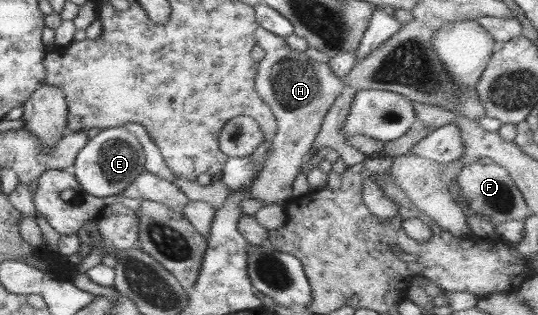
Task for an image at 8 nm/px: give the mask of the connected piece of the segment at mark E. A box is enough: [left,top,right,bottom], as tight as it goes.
[72,127,145,198]

